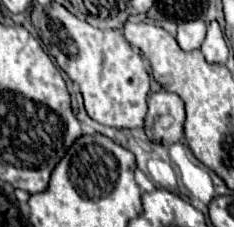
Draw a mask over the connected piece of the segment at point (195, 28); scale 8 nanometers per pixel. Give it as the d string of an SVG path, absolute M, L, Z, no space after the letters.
M200 18L178 24L176 40L178 40L178 46L180 46L182 50L186 50L186 52L200 48L204 36L206 36L206 24L204 24L204 20L200 20Z

